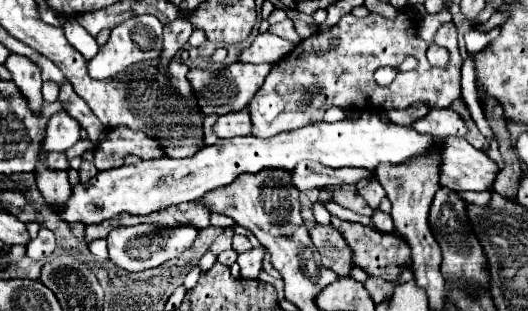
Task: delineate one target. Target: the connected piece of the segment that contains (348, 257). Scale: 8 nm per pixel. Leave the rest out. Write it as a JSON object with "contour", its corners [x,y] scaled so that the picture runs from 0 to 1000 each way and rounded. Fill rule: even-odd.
{"contour":[[[598,723],[587,736],[591,781],[606,807],[610,852],[629,865],[640,891],[663,891],[667,878],[667,801],[655,788],[655,775],[644,762],[644,749],[625,723],[610,730]]]}

